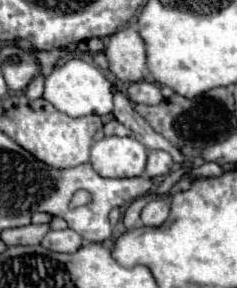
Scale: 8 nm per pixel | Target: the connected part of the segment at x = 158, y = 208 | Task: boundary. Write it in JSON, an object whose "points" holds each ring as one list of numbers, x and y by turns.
{"points":[[156,199,150,201,144,209,142,209,142,223,144,225,162,225,168,219,170,213,170,205,164,199]]}

